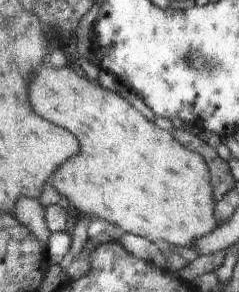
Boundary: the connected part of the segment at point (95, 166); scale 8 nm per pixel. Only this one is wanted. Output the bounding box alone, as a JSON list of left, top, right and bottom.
[28,64,219,250]

